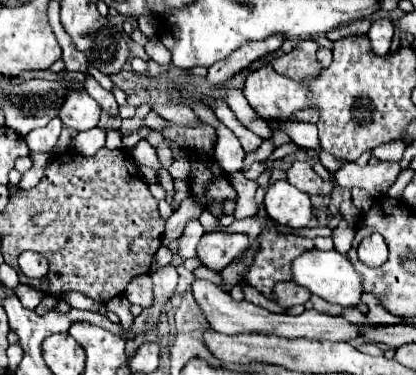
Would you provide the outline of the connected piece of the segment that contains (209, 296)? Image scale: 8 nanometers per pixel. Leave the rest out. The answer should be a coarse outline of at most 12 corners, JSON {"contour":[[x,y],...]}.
{"contour":[[195,279],[193,297],[213,331],[353,341],[343,317],[313,309],[271,313]]}

